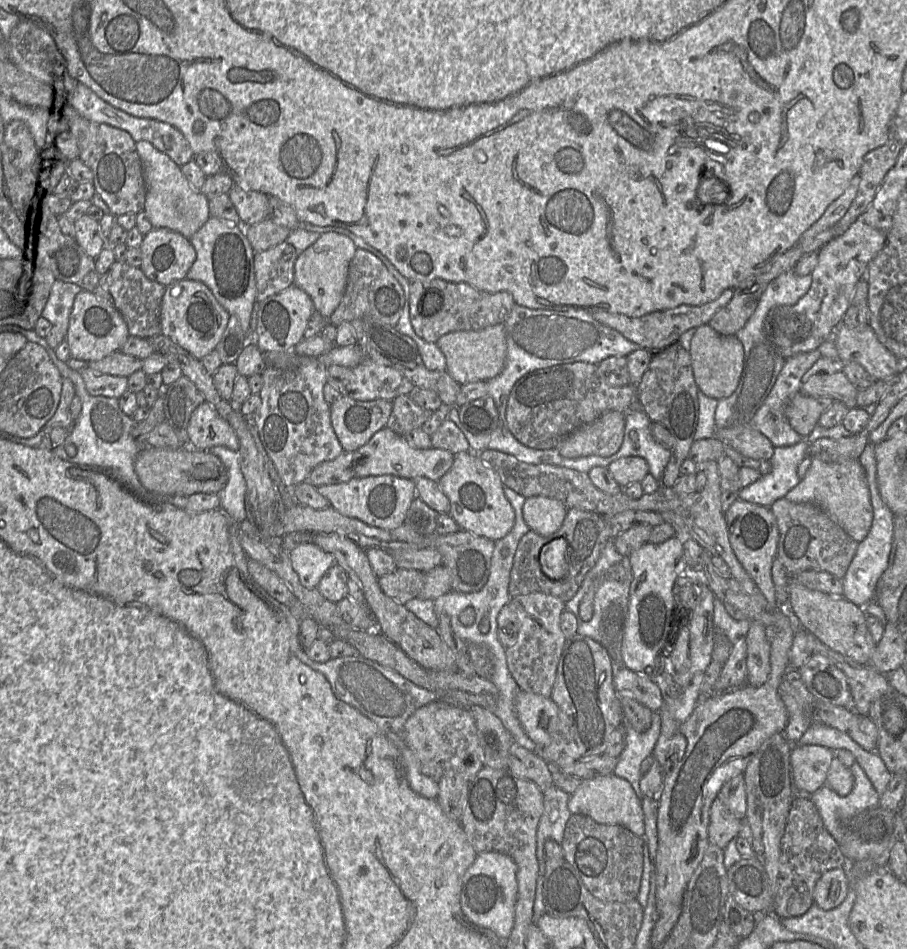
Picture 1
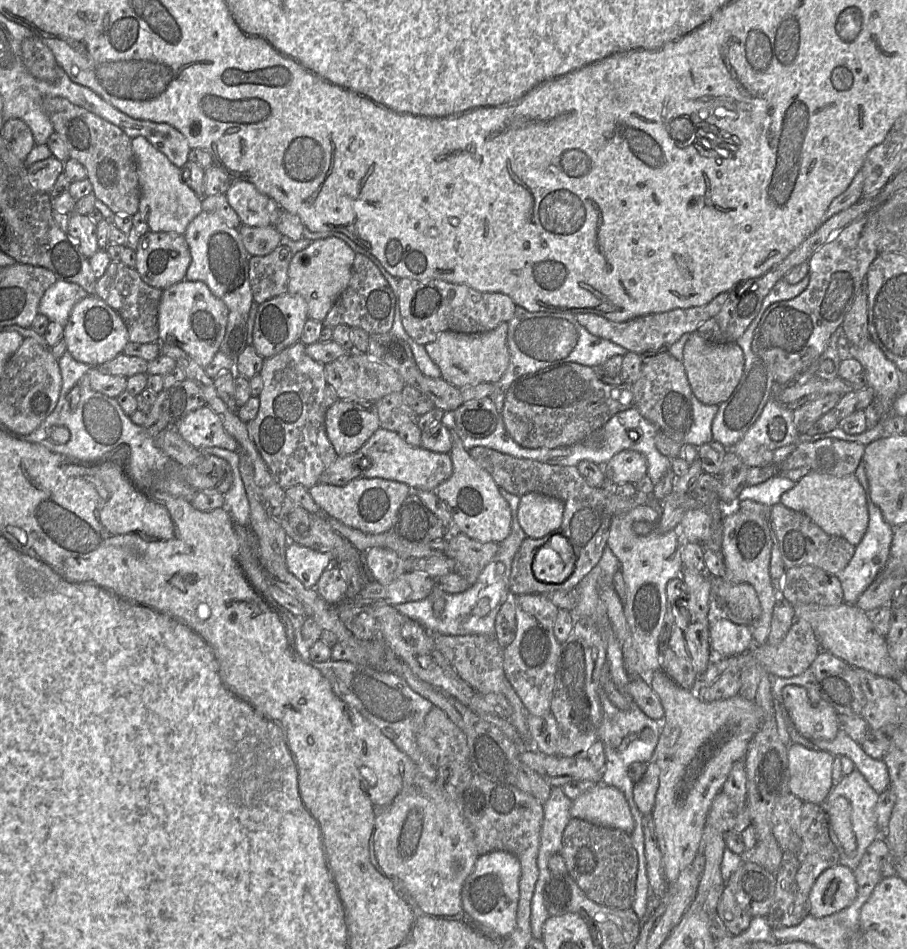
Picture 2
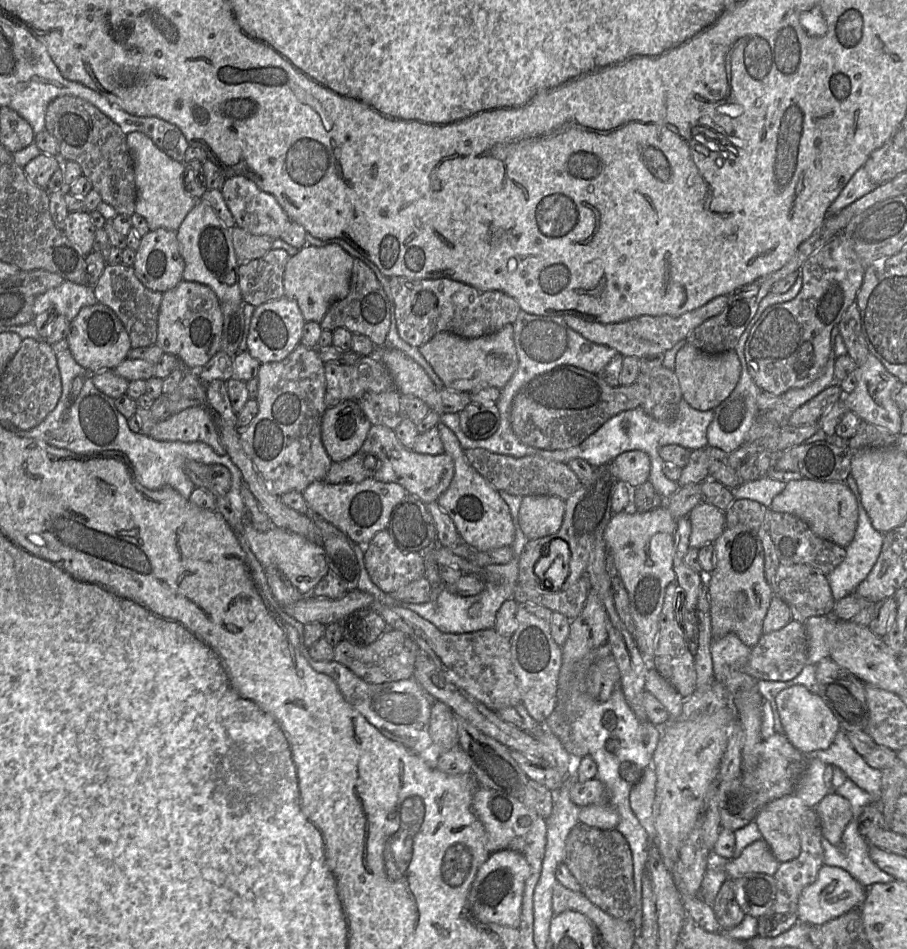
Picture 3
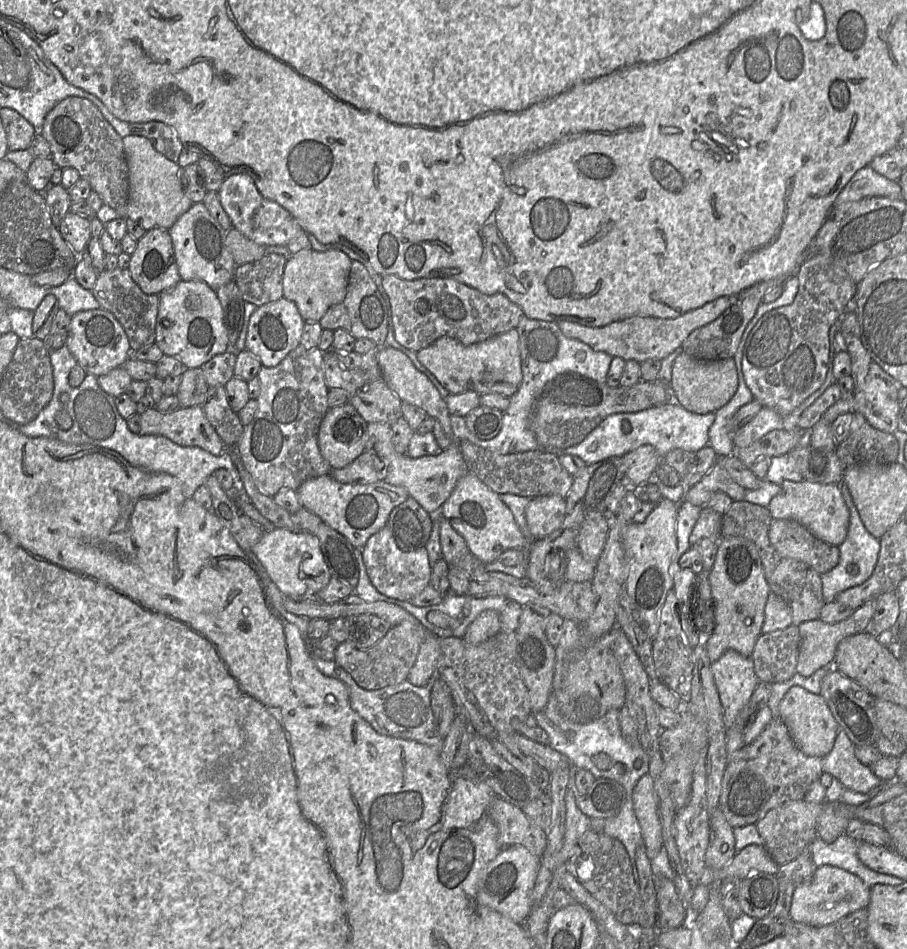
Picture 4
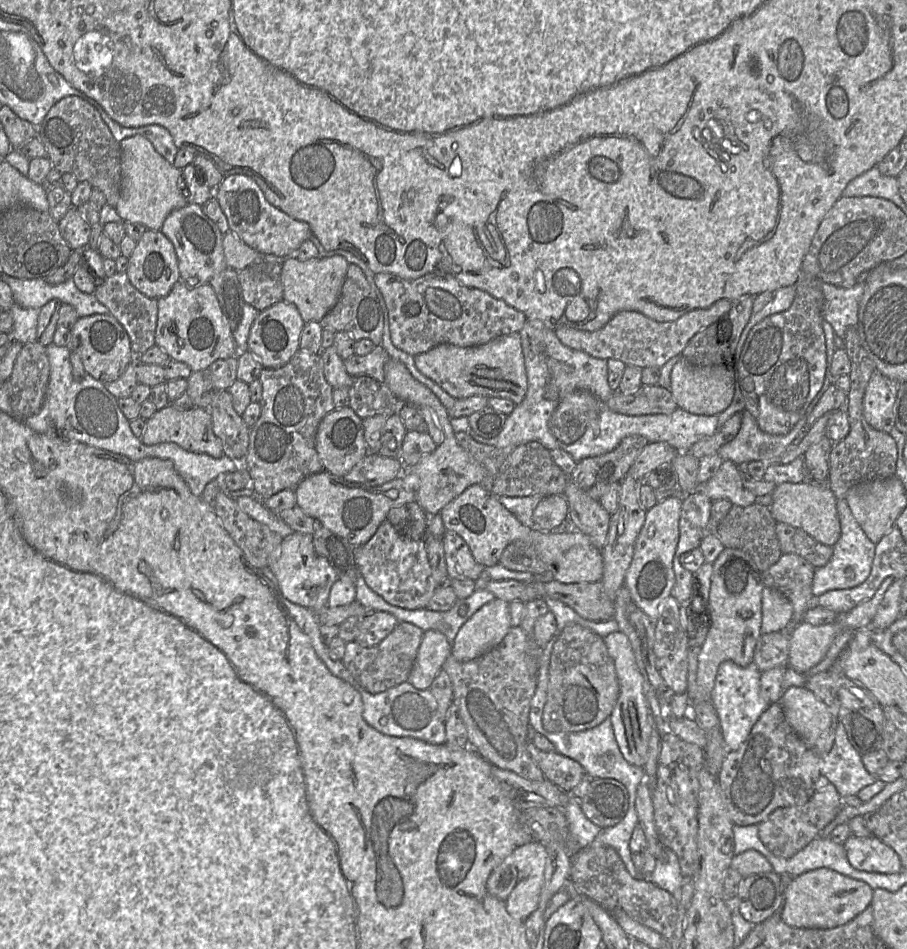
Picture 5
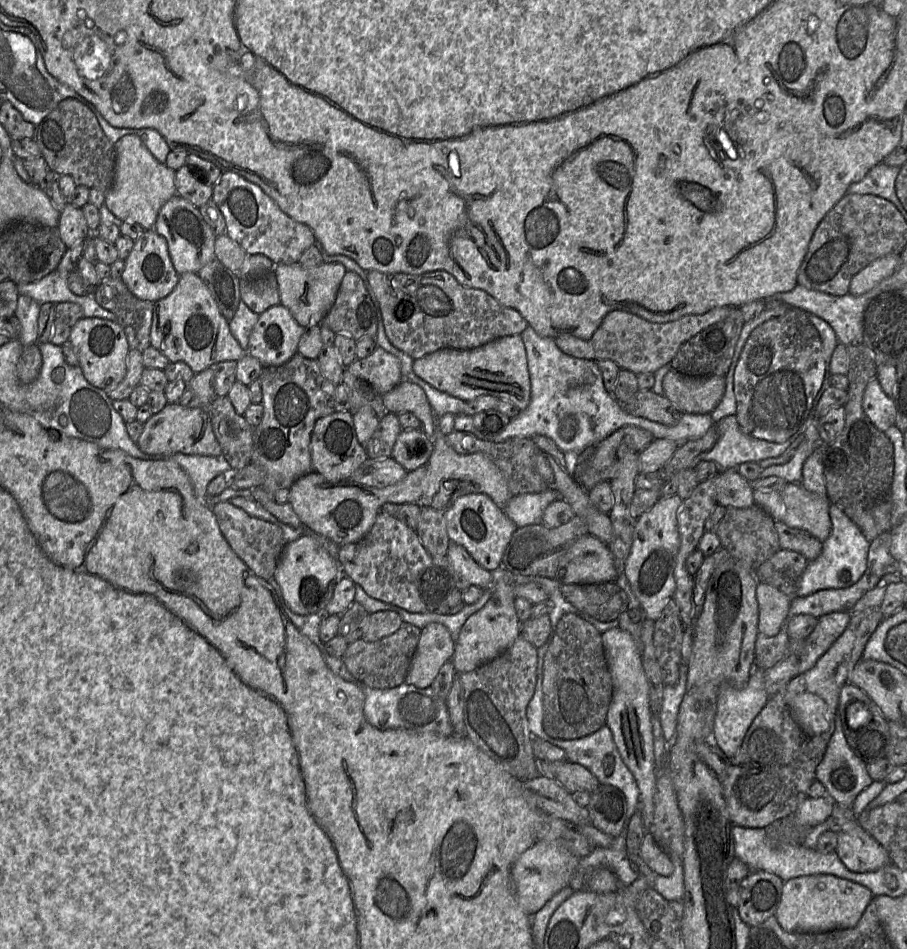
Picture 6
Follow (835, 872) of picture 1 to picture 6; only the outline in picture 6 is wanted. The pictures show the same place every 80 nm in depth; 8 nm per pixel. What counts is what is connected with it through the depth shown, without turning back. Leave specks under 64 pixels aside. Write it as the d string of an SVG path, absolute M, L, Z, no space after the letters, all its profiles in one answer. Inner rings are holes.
M831 874L799 876L784 882L775 917L788 932L826 932L853 928L873 897L869 888Z

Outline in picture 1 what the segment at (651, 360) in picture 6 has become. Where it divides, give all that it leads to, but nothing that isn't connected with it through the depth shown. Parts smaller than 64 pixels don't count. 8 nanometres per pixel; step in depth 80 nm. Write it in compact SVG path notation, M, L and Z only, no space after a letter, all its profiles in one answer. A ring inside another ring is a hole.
M726 289L717 299L701 306L680 305L673 309L655 311L641 317L613 314L604 310L589 311L589 313L597 321L617 330L641 348L651 349L659 347L663 340L671 344L678 342L680 336L687 330L708 324L716 312L729 303L733 295L734 289Z

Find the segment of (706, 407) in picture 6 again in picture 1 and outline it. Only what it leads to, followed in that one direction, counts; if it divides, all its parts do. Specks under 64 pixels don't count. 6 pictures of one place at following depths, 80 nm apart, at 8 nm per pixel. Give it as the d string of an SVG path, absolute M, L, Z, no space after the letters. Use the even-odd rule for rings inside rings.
M708 324L697 328L689 349L693 374L699 390L706 396L721 400L737 389L744 370L744 346L736 335L725 336Z

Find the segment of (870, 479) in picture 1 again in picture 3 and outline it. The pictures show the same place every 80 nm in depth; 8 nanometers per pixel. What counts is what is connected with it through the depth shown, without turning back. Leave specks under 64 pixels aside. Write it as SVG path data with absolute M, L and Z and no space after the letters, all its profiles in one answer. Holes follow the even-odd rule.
M857 501L858 521L844 561L826 575L835 601L852 594L869 575L880 555L884 534L871 524L862 502Z

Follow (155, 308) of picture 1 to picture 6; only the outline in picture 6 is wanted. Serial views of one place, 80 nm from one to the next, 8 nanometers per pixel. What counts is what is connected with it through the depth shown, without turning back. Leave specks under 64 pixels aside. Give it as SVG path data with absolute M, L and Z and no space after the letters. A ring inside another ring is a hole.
M109 277L93 291L96 302L117 317L129 347L143 352L150 346L154 303L133 295L122 279Z

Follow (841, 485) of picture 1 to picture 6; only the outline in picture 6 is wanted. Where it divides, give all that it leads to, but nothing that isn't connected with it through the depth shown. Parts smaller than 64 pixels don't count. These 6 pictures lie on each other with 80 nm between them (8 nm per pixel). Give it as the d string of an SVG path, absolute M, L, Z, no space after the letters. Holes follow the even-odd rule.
M787 483L780 495L786 509L784 524L804 530L822 543L830 536L828 497L809 492L800 483Z

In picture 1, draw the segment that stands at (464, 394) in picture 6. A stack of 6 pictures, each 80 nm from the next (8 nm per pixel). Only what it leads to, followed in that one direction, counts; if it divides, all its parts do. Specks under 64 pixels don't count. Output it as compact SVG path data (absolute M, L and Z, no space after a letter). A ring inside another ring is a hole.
M504 323L481 330L456 331L443 335L436 342L446 358L446 371L460 385L488 381L504 368L507 358L507 342Z

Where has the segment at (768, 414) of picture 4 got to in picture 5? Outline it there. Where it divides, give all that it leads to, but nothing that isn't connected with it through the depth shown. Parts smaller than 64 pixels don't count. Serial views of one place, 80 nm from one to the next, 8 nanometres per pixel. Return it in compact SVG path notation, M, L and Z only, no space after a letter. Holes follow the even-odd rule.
M825 320L822 323L825 339L826 339L826 350L827 350L827 369L826 376L824 379L824 384L821 390L818 392L816 397L808 406L804 416L798 421L798 423L794 426L794 428L786 435L771 435L764 431L762 431L757 423L757 420L746 410L742 412L742 423L741 428L737 435L731 441L724 444L717 451L717 455L724 461L729 460L735 463L739 467L745 466L747 463L751 461L762 461L764 463L771 462L771 459L780 457L788 447L799 437L799 434L802 432L803 428L808 427L806 425L807 417L810 415L816 404L819 402L823 394L829 389L831 385L831 367L834 353L837 350L837 346L835 343L835 331L831 324L826 322Z

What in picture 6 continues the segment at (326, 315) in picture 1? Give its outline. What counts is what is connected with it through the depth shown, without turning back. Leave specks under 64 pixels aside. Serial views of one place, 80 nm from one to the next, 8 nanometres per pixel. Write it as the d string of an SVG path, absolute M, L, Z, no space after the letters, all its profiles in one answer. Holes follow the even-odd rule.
M322 262L313 267L305 267L300 263L277 264L273 272L278 283L280 304L290 311L293 318L303 328L321 325L335 302L346 271L344 265L336 262Z

